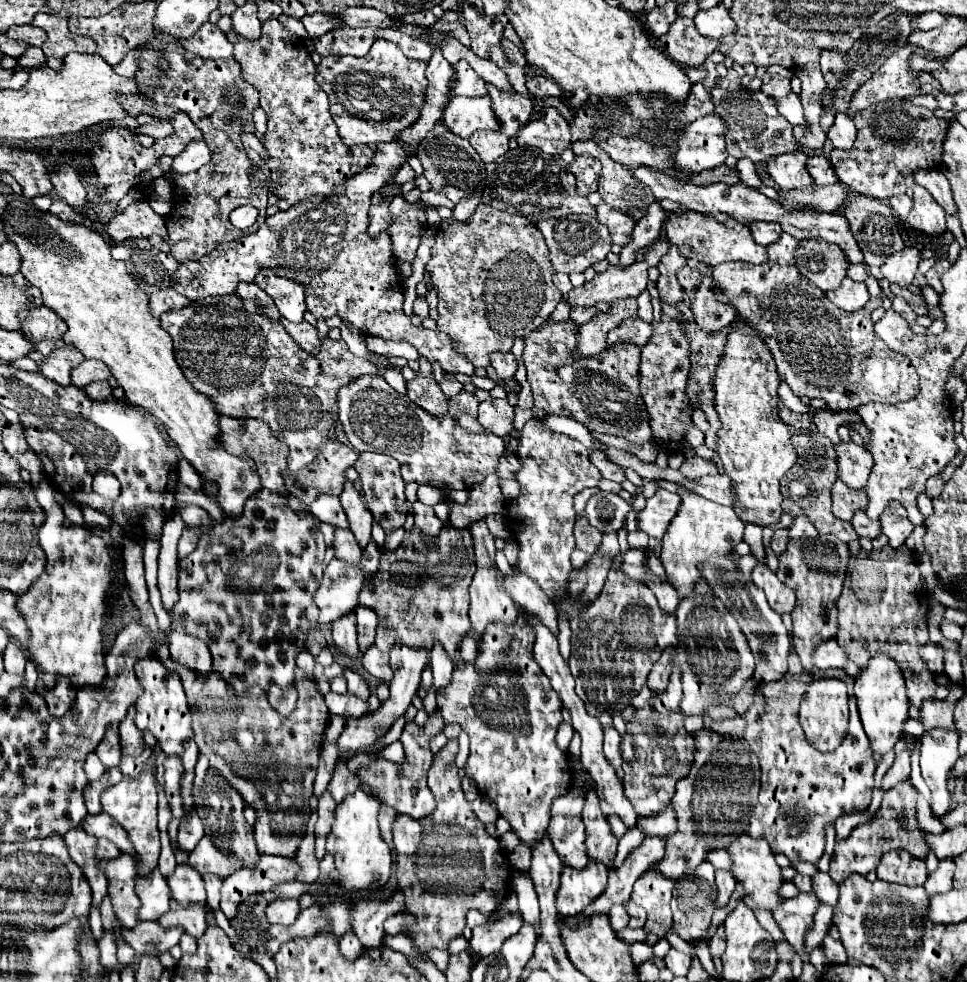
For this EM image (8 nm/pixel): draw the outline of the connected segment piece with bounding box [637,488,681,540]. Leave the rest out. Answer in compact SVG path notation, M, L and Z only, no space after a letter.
M659 488L655 492L655 496L647 500L647 506L637 514L639 528L645 534L655 536L655 538L661 540L661 536L665 534L669 522L677 514L679 506L681 506L679 494L673 494L673 492L667 492L663 488Z

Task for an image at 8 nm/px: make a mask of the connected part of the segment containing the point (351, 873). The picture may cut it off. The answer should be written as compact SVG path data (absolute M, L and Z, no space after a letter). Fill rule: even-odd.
M361 788L345 796L335 810L335 824L327 834L327 852L335 856L335 868L339 870L339 886L345 890L371 890L383 888L391 874L391 850L379 832L379 808L381 802L369 796Z

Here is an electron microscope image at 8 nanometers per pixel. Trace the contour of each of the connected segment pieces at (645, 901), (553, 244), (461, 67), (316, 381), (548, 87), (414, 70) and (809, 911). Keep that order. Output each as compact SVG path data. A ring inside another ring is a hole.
M658 870L649 872L647 878L649 878L649 882L643 876L639 880L639 884L633 886L631 902L639 904L647 910L647 922L645 922L647 932L653 932L659 938L663 938L665 930L669 930L673 924L669 900L671 900L671 890L673 890L675 882L663 878ZM661 926L663 926L663 932L661 932Z
M571 214L563 218L553 218L553 220L541 220L535 226L541 230L547 242L549 258L553 262L555 272L565 272L565 274L585 272L595 262L601 262L611 250L611 238L607 228L587 214Z
M459 60L455 66L455 94L457 96L487 96L485 82L471 70L471 66L465 60Z
M237 294L229 296L211 296L197 302L191 302L185 308L169 310L161 318L161 328L169 332L175 344L175 360L183 370L189 384L207 396L219 414L227 416L257 416L261 420L267 418L267 424L279 440L289 446L287 466L289 470L301 470L309 466L325 440L337 440L335 422L337 422L337 390L365 374L377 374L377 368L357 358L349 352L343 340L331 340L329 336L323 338L321 350L309 356L297 342L285 332L281 322L269 320L265 314L247 314L243 308L243 300Z
M547 76L529 78L527 80L527 88L529 88L529 92L535 98L535 102L533 102L535 110L543 110L543 98L545 96L561 96L563 94L563 90L559 88L559 84L553 82L553 80L549 80Z
M377 40L367 56L327 56L317 66L317 84L329 96L329 112L347 146L391 142L397 132L411 126L423 106L427 86L425 62L411 60L387 42Z
M811 890L811 892L801 892L799 896L785 900L777 910L773 910L777 924L781 926L785 934L785 940L797 950L802 958L806 956L803 936L813 926L813 916L817 908L819 908L819 898Z

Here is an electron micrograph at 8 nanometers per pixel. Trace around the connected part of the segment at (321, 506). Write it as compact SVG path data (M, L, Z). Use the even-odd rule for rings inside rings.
M319 496L313 504L309 506L310 513L319 518L321 522L327 522L333 526L349 528L349 522L345 520L345 512L335 496Z

